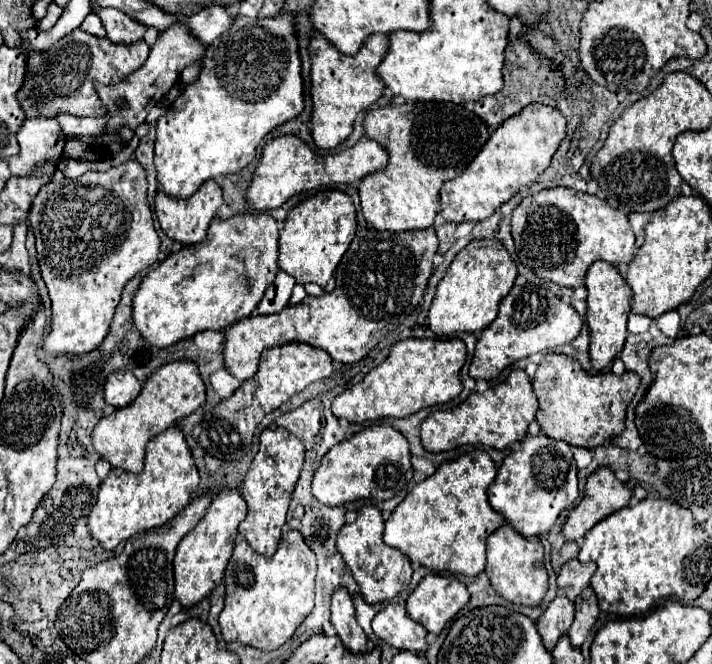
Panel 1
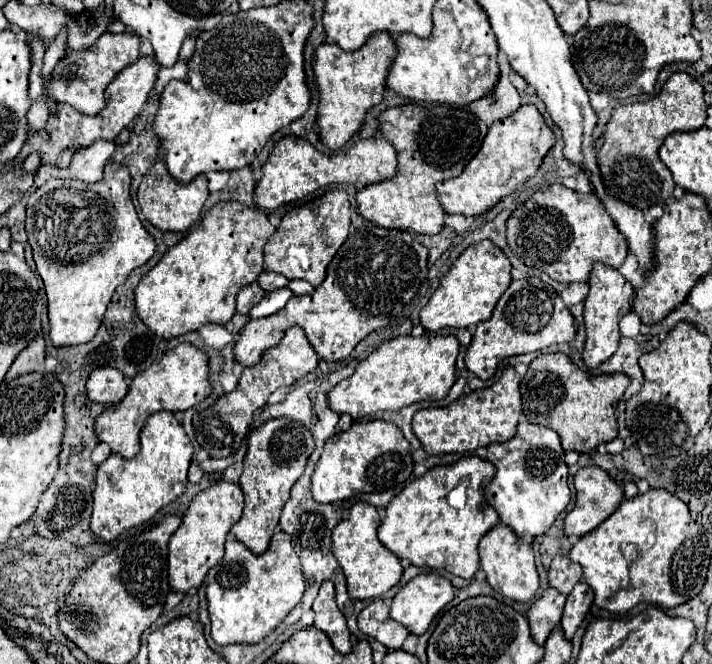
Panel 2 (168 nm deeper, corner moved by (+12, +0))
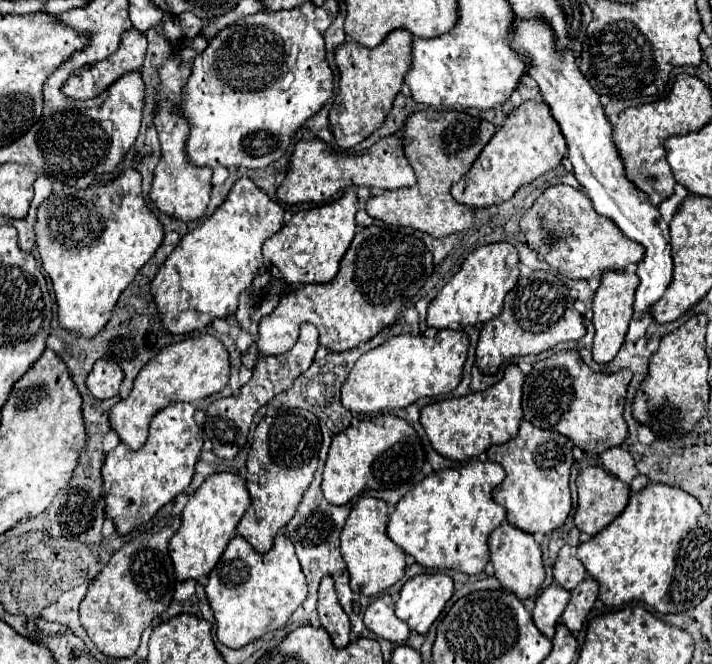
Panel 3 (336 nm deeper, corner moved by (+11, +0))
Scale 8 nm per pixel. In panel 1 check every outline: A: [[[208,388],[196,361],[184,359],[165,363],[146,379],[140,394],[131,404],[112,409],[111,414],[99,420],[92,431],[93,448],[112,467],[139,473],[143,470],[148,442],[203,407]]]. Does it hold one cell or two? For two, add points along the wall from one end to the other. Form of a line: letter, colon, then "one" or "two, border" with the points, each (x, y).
A: one

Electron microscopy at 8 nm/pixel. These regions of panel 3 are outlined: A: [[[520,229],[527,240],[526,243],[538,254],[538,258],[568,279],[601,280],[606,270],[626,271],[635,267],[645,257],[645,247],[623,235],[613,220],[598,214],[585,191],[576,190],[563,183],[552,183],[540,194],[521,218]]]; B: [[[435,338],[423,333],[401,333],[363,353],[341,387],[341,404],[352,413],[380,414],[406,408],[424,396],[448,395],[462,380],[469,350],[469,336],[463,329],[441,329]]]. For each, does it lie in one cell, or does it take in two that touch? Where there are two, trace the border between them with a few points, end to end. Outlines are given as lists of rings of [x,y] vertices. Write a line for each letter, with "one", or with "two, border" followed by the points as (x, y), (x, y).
A: one
B: one

